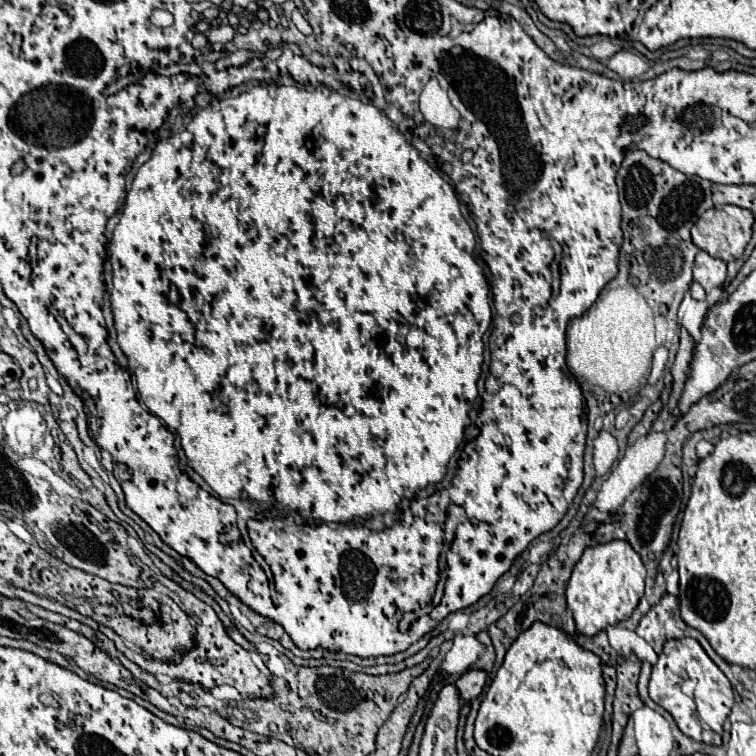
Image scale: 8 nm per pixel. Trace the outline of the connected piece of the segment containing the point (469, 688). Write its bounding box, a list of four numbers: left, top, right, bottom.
[455,669,487,703]

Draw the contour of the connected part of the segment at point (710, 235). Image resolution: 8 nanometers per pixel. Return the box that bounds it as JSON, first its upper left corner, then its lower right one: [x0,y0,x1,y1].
[691,205,755,261]

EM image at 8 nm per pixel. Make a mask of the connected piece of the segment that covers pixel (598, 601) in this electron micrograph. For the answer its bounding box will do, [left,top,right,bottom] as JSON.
[567,541,645,635]

